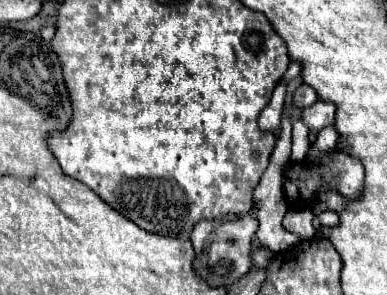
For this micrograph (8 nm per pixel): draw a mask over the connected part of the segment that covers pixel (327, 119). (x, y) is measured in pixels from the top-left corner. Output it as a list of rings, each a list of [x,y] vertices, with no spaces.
[[[317,100],[313,106],[303,110],[301,120],[307,124],[309,132],[317,134],[321,128],[333,124],[333,116],[335,116],[333,104],[321,104],[321,100]]]

